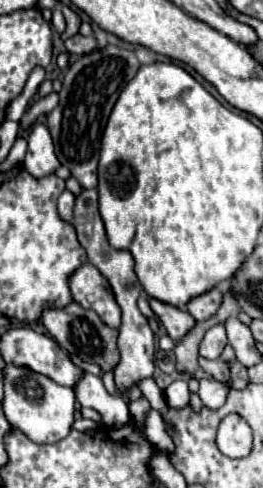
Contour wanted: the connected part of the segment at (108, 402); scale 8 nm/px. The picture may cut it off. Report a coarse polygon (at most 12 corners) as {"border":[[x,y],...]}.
{"border":[[85,374],[75,386],[83,408],[101,414],[107,428],[129,422],[120,394],[111,395],[99,376]]}

